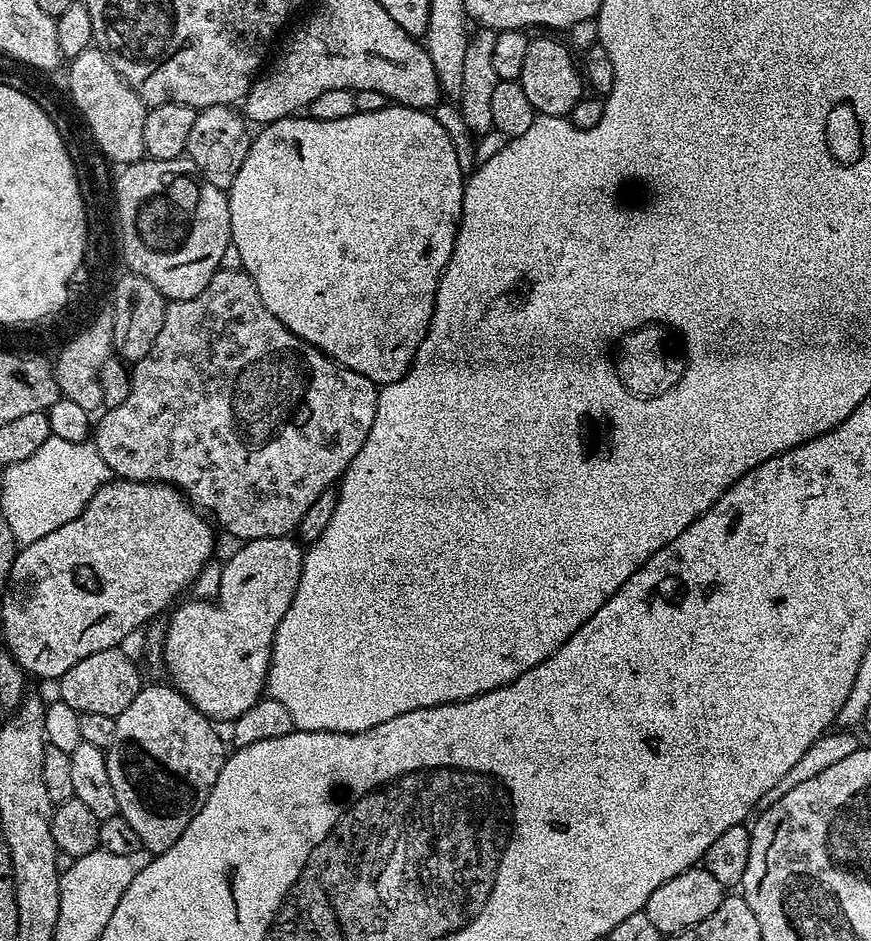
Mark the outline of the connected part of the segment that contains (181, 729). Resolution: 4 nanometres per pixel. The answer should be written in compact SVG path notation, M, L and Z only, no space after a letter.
M164 684L141 687L134 702L116 716L114 742L106 750L110 786L114 786L114 798L118 798L118 815L130 822L141 845L153 854L170 850L182 838L182 830L190 826L190 818L206 806L206 798L210 798L210 790L214 790L214 782L218 782L226 759L224 740L216 733L217 725L203 716L179 690Z

